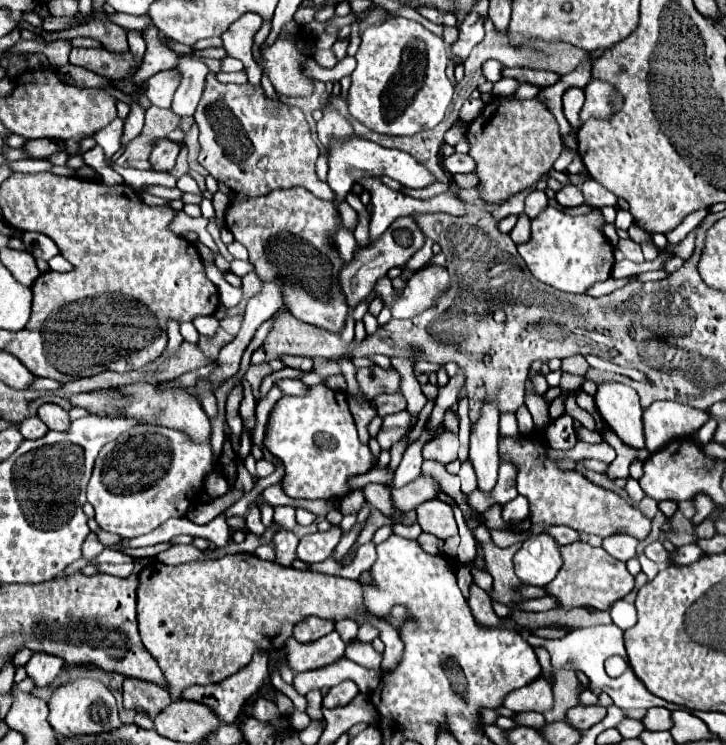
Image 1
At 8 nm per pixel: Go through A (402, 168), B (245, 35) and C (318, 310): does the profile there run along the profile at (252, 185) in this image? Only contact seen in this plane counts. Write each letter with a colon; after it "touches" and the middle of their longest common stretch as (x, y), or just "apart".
A: touches (331, 189)
B: touches (253, 85)
C: touches (285, 188)

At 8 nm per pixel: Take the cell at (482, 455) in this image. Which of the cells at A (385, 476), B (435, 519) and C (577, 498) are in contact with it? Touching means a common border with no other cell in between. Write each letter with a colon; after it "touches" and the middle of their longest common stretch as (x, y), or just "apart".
A: apart
B: apart
C: touches (498, 449)

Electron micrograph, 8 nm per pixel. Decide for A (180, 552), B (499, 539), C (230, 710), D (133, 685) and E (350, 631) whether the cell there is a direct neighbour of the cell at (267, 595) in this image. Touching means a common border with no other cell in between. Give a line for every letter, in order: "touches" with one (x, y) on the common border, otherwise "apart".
A: touches (180, 563)
B: apart
C: touches (226, 677)
D: touches (170, 695)
E: touches (350, 619)

